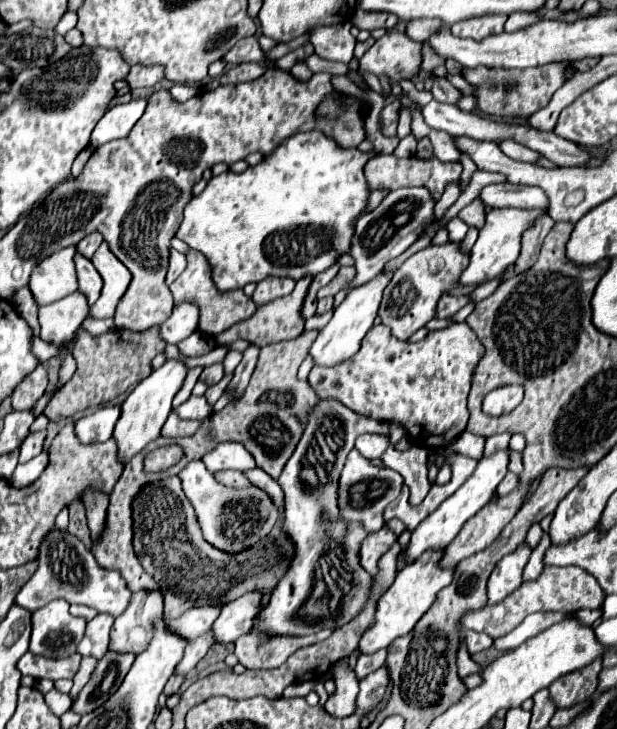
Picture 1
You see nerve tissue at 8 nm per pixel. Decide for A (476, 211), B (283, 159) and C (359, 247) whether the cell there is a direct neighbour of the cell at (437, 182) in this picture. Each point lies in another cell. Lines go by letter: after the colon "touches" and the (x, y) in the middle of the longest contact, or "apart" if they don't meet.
A: apart
B: touches (365, 175)
C: touches (417, 186)

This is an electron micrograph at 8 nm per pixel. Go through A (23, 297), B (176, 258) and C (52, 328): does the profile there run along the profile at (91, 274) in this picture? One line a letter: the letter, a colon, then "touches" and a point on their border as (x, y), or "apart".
A: apart
B: apart
C: touches (85, 297)

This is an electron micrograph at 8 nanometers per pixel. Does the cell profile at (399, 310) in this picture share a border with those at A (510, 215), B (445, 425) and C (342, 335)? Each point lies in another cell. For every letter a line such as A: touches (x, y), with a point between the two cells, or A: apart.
A: touches (463, 271)
B: touches (393, 334)
C: touches (382, 293)

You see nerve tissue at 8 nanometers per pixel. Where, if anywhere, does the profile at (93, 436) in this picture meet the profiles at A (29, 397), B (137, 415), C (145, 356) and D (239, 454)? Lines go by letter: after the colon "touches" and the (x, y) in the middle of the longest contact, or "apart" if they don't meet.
A: apart
B: touches (117, 419)
C: touches (95, 407)
D: apart

